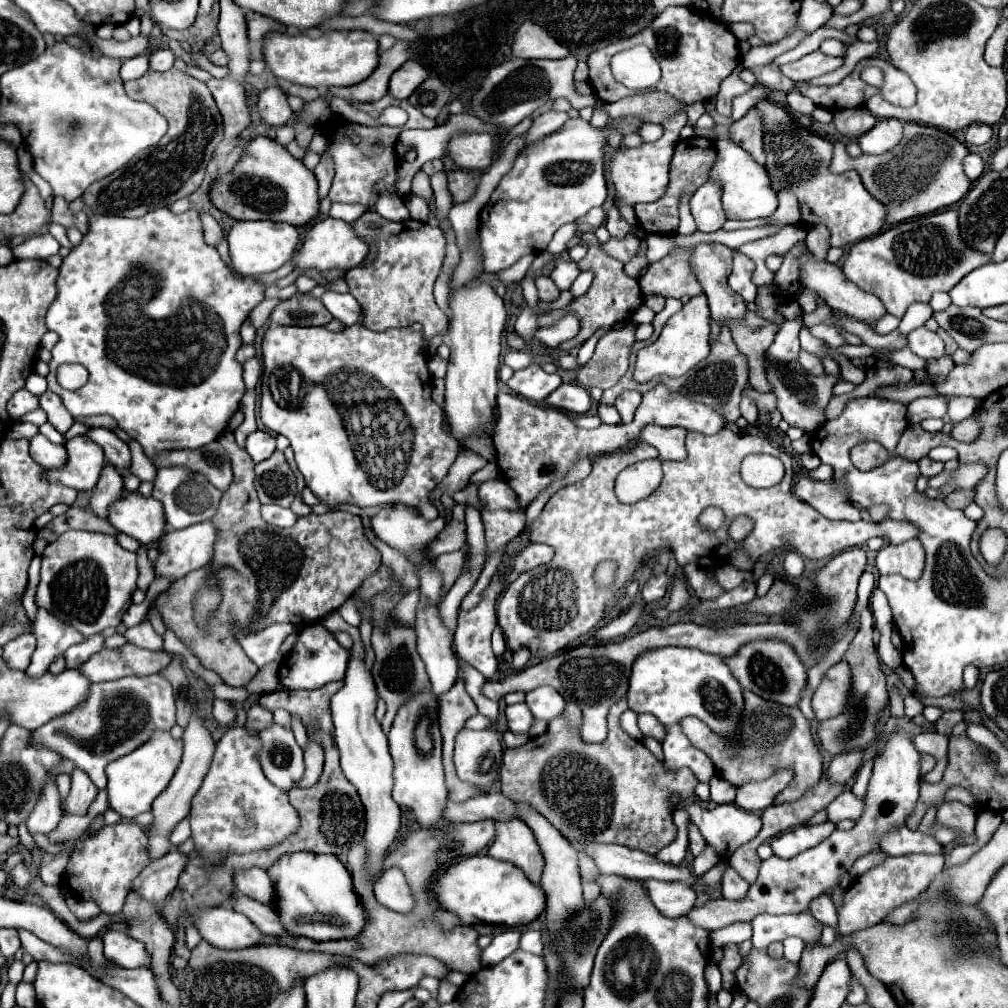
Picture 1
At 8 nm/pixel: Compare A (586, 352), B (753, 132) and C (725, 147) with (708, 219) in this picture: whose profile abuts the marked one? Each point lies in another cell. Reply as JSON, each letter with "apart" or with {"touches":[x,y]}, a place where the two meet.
{"A":"apart","B":"apart","C":{"touches":[721,195]}}

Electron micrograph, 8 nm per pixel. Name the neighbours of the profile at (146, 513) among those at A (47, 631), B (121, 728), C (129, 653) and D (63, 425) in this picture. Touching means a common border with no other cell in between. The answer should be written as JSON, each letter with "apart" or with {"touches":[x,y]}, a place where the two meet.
{"A":"apart","B":"apart","C":"apart","D":"apart"}

